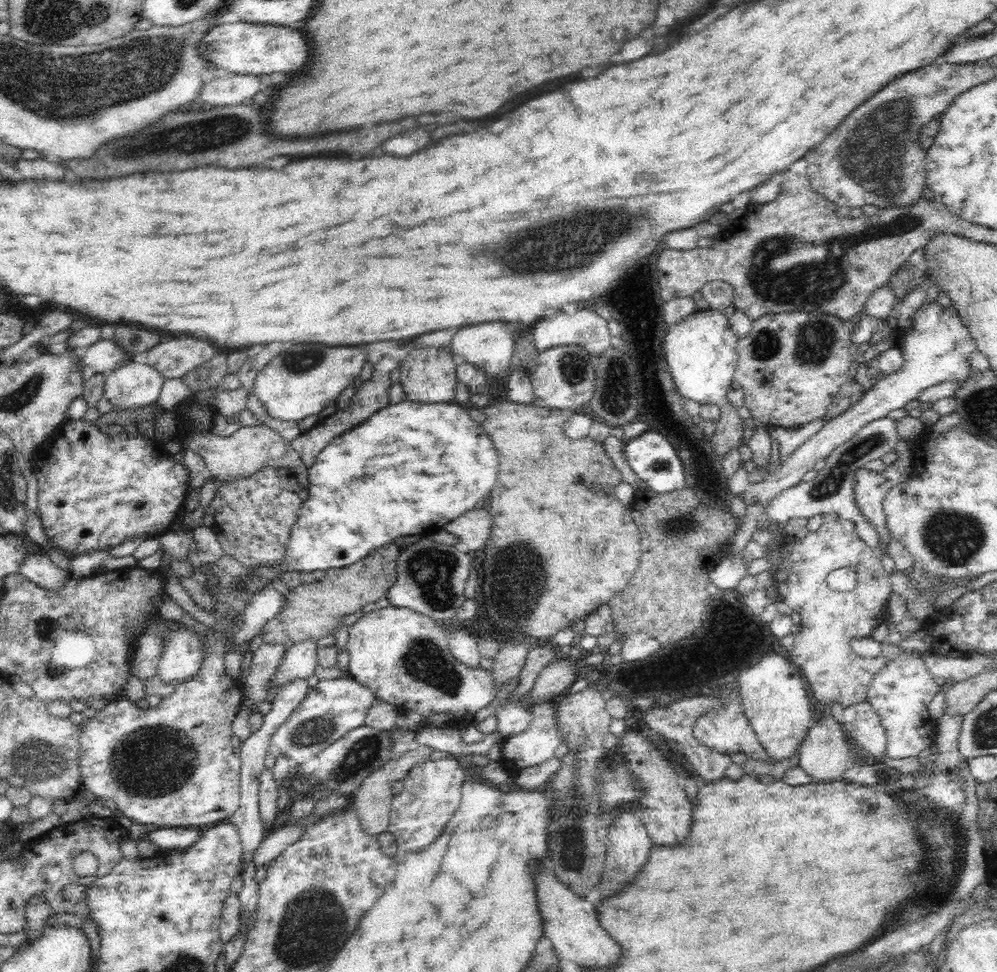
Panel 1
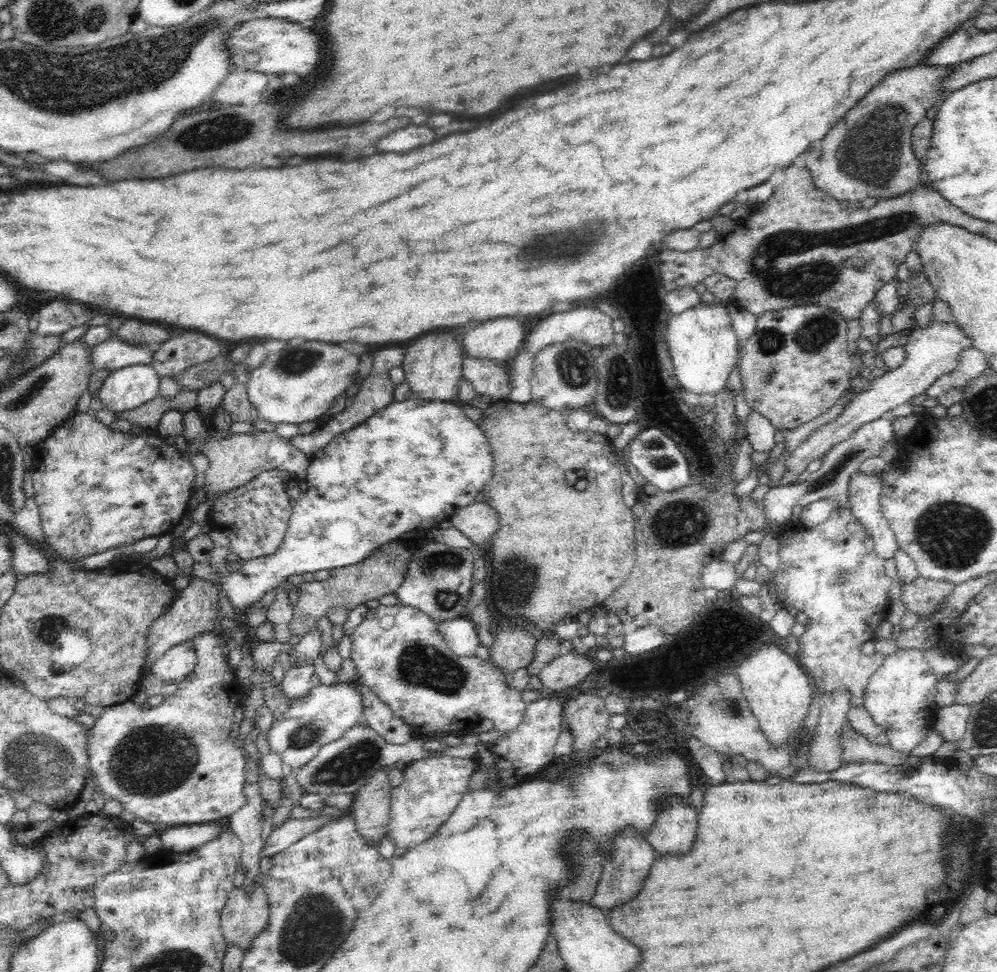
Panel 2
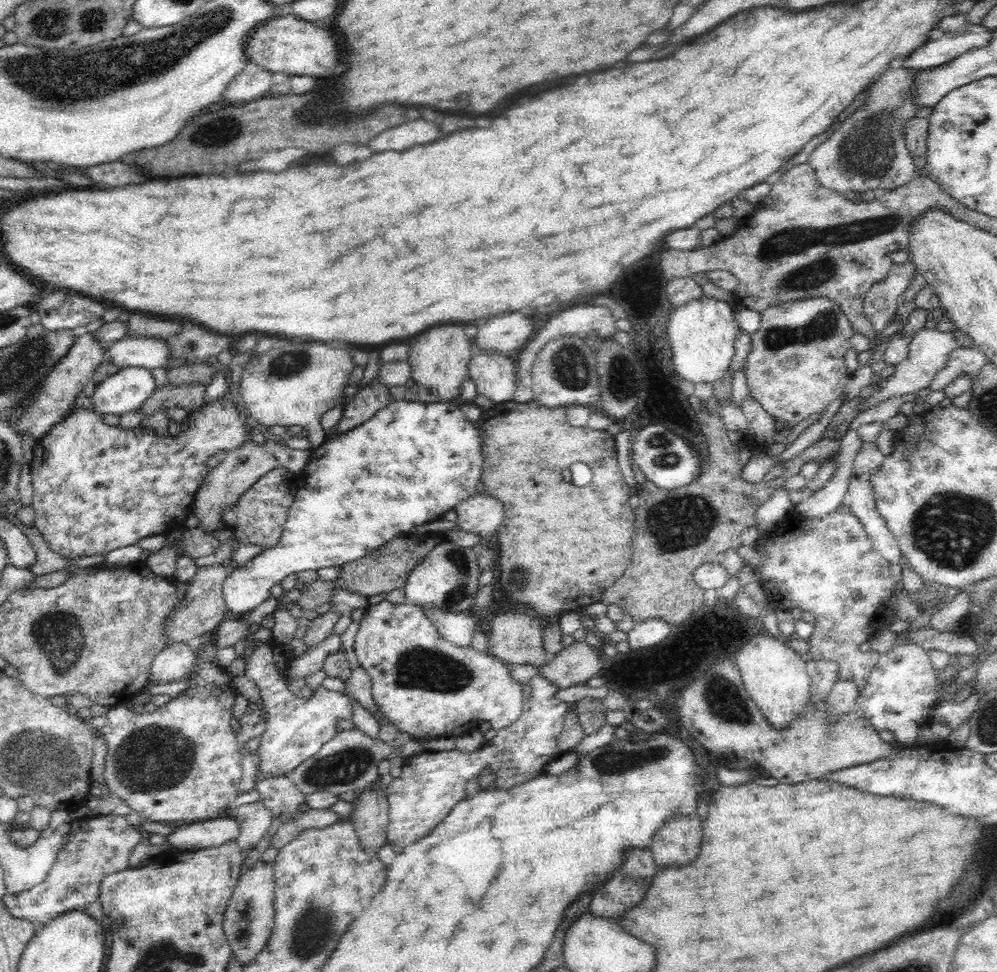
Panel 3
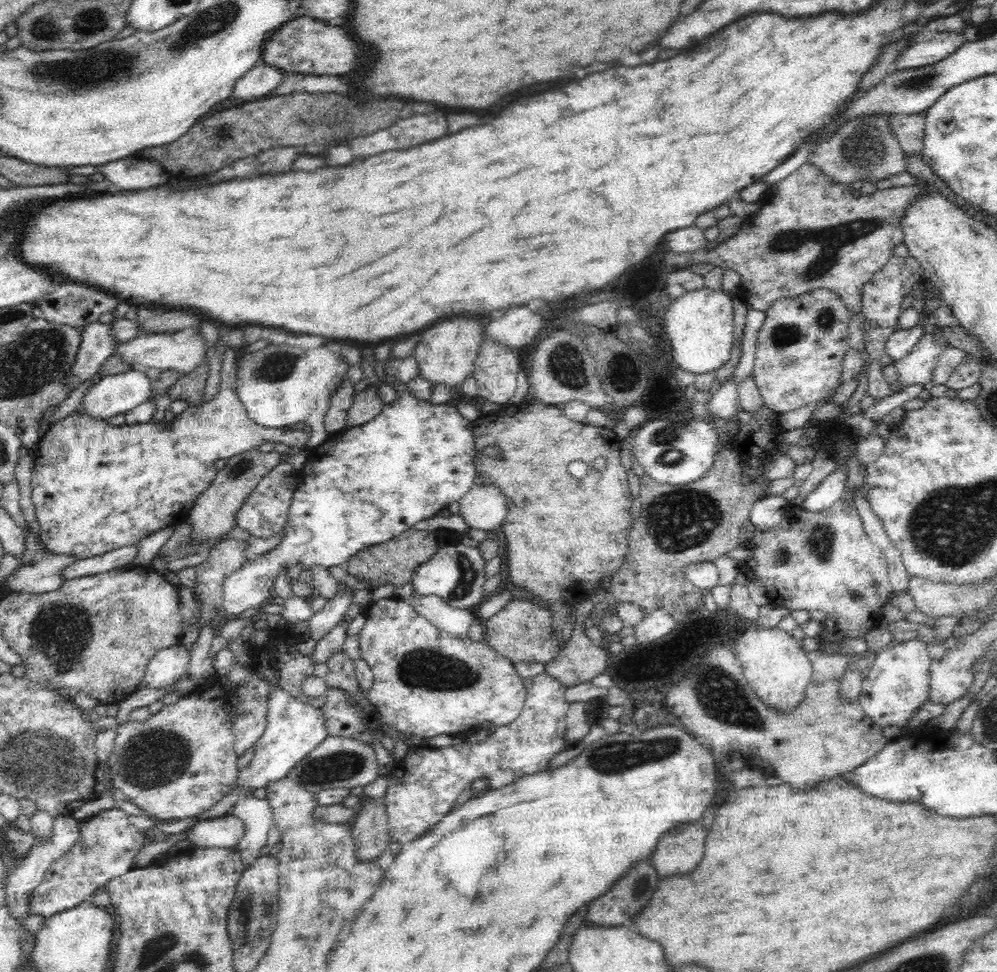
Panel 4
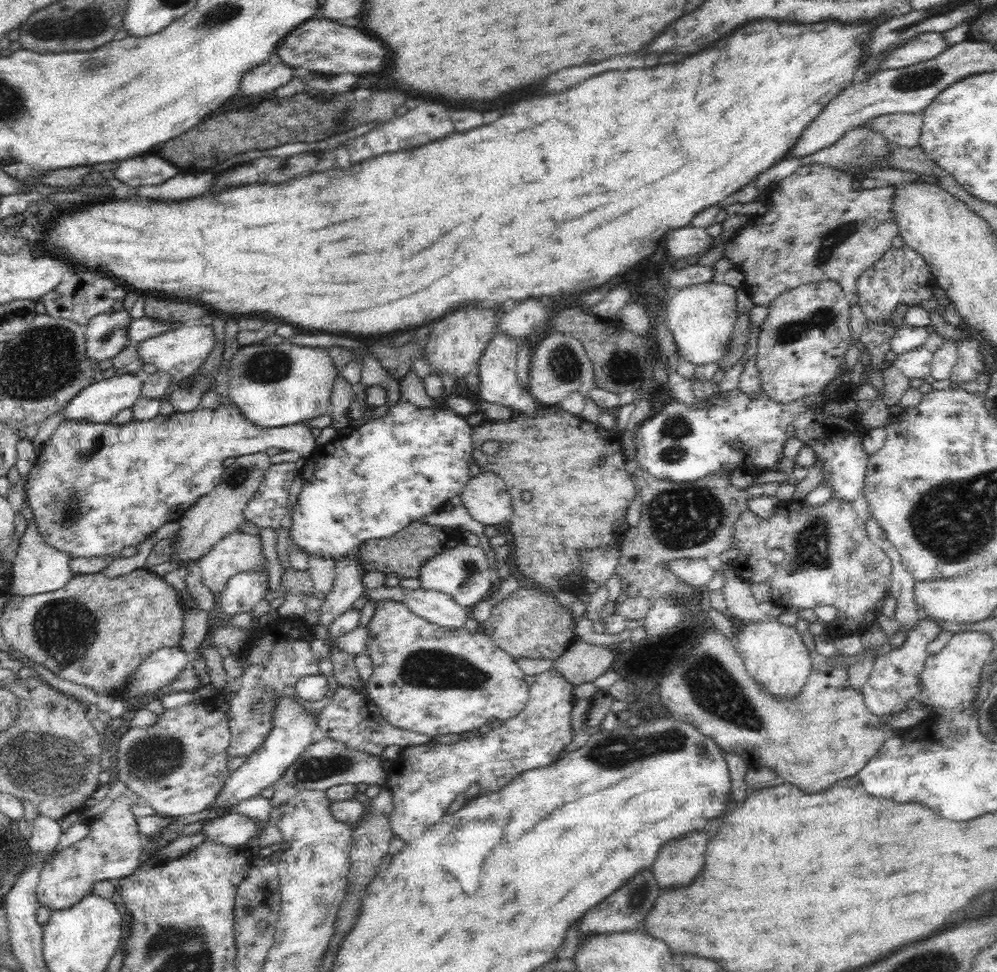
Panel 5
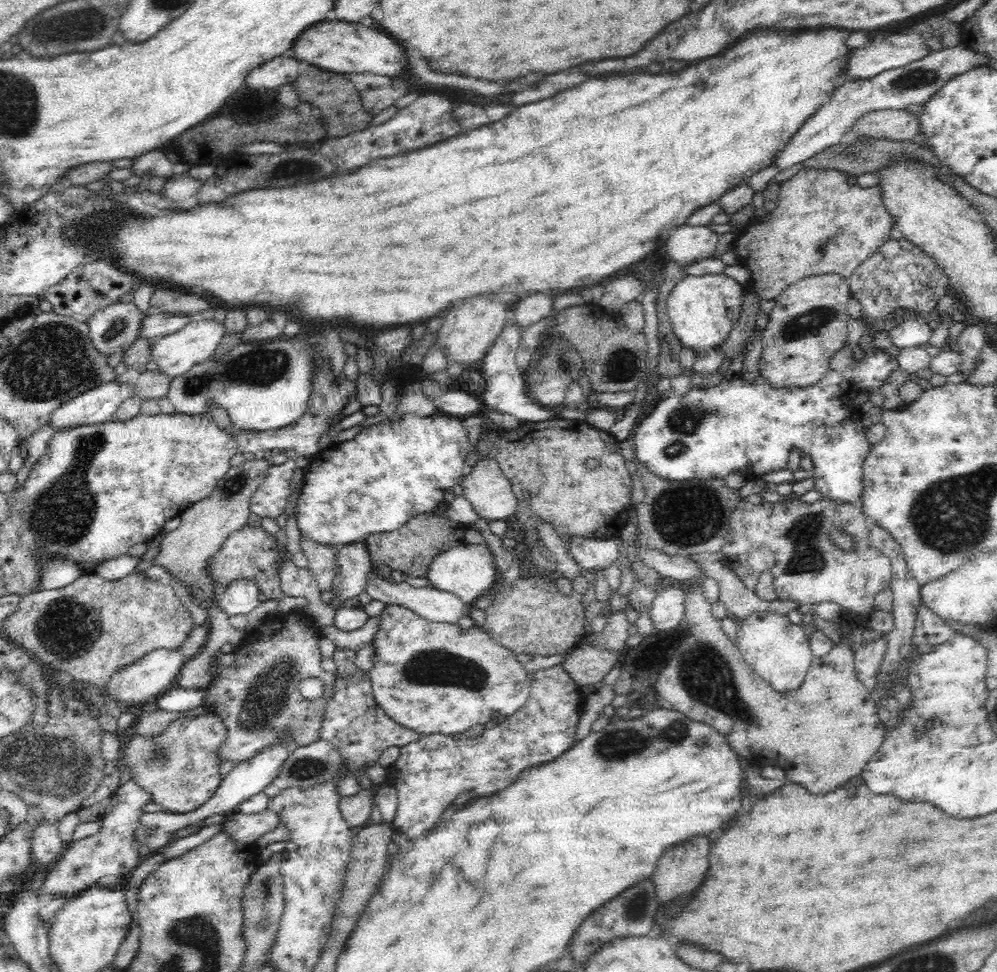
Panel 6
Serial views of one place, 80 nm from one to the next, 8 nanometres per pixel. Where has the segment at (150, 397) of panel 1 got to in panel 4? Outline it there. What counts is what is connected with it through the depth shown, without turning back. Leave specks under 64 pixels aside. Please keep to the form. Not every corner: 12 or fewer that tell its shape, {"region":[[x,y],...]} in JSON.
{"region":[[139,367],[97,378],[76,413],[107,421],[150,398]]}

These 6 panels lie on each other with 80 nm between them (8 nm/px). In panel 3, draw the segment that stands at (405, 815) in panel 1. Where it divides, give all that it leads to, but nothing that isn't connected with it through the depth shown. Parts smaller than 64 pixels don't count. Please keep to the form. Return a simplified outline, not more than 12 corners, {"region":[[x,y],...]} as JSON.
{"region":[[539,673],[522,716],[466,753],[427,751],[386,788],[387,842],[428,836],[484,768],[542,774],[569,704]]}

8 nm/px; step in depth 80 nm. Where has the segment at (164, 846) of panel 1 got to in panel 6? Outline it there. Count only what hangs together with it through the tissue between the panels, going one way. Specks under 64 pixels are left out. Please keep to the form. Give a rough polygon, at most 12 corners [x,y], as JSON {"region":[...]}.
{"region":[[269,808],[260,814],[231,811],[221,832],[252,843],[283,825]]}

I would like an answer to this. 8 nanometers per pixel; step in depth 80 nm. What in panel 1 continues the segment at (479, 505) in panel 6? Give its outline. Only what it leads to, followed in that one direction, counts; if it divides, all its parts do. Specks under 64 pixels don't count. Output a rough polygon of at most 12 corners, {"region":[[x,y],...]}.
{"region":[[476,508],[443,529],[468,552],[484,549],[494,518]]}

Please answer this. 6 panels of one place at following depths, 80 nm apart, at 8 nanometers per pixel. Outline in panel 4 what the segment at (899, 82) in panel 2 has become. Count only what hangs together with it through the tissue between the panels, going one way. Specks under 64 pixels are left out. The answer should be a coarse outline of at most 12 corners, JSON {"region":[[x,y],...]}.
{"region":[[887,120],[846,121],[807,162],[836,184],[908,172]]}

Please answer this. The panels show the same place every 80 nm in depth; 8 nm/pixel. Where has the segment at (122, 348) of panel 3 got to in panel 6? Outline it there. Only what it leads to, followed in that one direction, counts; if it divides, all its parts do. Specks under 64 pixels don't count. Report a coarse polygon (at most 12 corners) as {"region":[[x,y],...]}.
{"region":[[190,322],[155,337],[151,360],[172,378],[213,356],[225,324]]}

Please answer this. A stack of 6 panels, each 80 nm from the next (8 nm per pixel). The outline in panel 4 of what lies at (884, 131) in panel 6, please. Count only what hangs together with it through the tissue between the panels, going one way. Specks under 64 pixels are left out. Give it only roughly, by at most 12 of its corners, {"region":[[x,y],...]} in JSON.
{"region":[[894,115],[888,120],[905,154],[923,154],[925,118]]}

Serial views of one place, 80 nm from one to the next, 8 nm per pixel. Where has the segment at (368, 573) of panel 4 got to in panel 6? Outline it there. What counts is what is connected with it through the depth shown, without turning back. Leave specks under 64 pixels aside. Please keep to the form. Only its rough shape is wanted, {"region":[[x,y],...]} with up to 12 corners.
{"region":[[434,512],[365,538],[371,566],[424,578],[466,527]]}

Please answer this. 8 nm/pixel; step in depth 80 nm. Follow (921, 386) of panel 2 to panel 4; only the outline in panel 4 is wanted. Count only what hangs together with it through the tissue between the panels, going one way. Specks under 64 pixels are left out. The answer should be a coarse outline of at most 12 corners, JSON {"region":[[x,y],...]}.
{"region":[[924,333],[908,356],[893,362],[904,388],[930,382],[949,343]]}

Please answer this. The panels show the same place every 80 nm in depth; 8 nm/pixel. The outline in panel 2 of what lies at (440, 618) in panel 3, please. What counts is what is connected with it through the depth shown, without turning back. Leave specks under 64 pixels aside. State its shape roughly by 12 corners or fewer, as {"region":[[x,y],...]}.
{"region":[[465,614],[438,622],[450,650],[477,656],[476,627]]}

